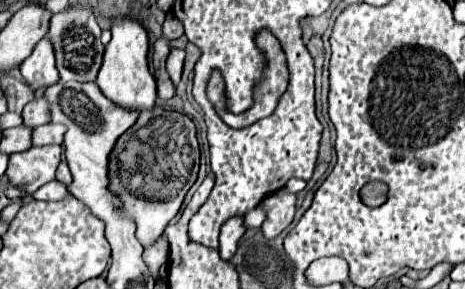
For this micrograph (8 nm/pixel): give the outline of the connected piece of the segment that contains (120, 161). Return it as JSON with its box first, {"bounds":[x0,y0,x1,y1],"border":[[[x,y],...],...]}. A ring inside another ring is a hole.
{"bounds":[111,105,199,247],"border":[[[159,105],[143,111],[137,123],[127,129],[111,153],[111,191],[123,201],[123,213],[131,213],[137,223],[137,237],[147,247],[177,215],[185,193],[197,179],[199,143],[193,121]]]}

